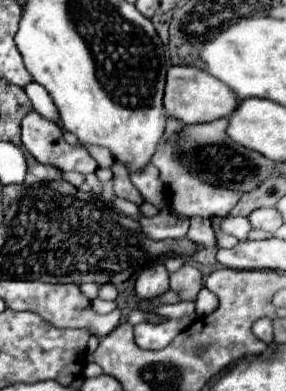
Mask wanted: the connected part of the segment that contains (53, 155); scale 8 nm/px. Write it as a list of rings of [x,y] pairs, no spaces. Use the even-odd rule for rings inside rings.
[[[35,110],[23,118],[21,142],[25,150],[41,164],[55,166],[63,172],[81,172],[81,174],[97,170],[97,162],[83,146],[67,144],[61,128],[45,120]]]

